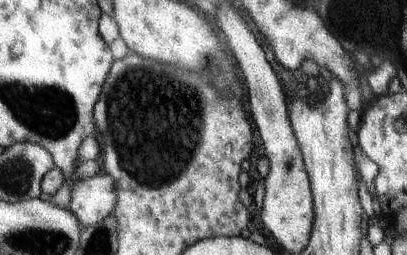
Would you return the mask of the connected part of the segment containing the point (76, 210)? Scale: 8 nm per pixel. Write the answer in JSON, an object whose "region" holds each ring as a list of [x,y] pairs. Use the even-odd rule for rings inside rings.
{"region":[[[109,175],[77,179],[70,191],[69,209],[83,229],[101,222],[115,208],[114,182]]]}

